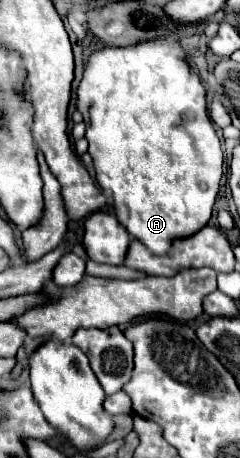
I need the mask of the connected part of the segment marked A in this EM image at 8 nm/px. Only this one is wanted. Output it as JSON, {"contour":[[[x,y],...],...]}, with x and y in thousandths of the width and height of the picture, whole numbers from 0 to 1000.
{"contour":[[[658,79],[558,100],[383,114],[325,188],[317,240],[350,253],[400,393],[417,410],[467,419],[483,476],[542,515],[592,524],[633,550],[692,555],[725,520],[792,515],[867,489],[917,410],[933,338],[858,249],[858,192],[792,153],[750,87]]]}

